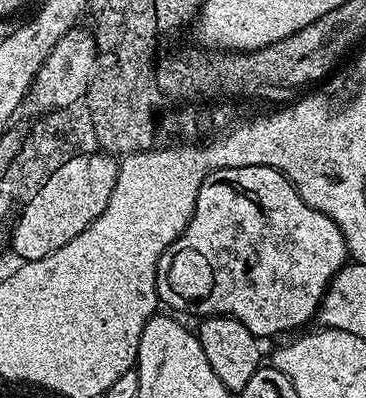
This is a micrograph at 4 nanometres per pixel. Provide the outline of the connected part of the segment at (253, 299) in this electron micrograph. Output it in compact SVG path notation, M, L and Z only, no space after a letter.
M271 166L220 168L209 172L207 178L203 178L203 186L199 186L199 198L195 202L193 216L187 222L183 234L179 234L179 238L175 238L175 242L171 242L171 246L167 246L167 250L163 250L163 254L159 258L157 263L157 298L164 307L166 304L167 307L174 308L174 310L169 309L174 313L190 312L191 315L197 316L196 318L230 316L243 322L243 326L247 326L247 330L251 330L251 334L255 334L258 338L277 336L280 332L291 331L292 328L302 327L301 329L304 329L306 327L304 324L309 319L312 321L316 317L317 308L321 305L321 299L331 282L331 278L339 269L345 267L348 256L349 247L345 245L345 239L339 226L335 226L335 222L331 218L327 218L327 214L307 206L307 202L303 202L303 198L299 198L293 183L279 170L275 170Z

